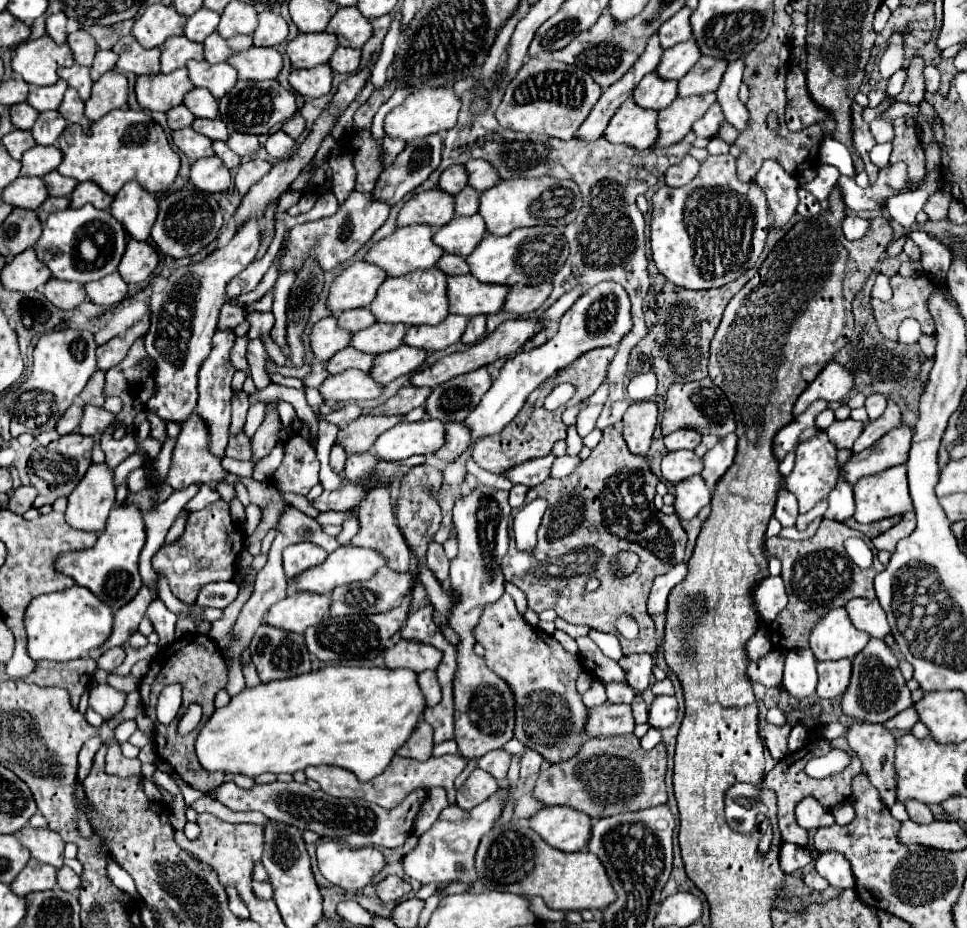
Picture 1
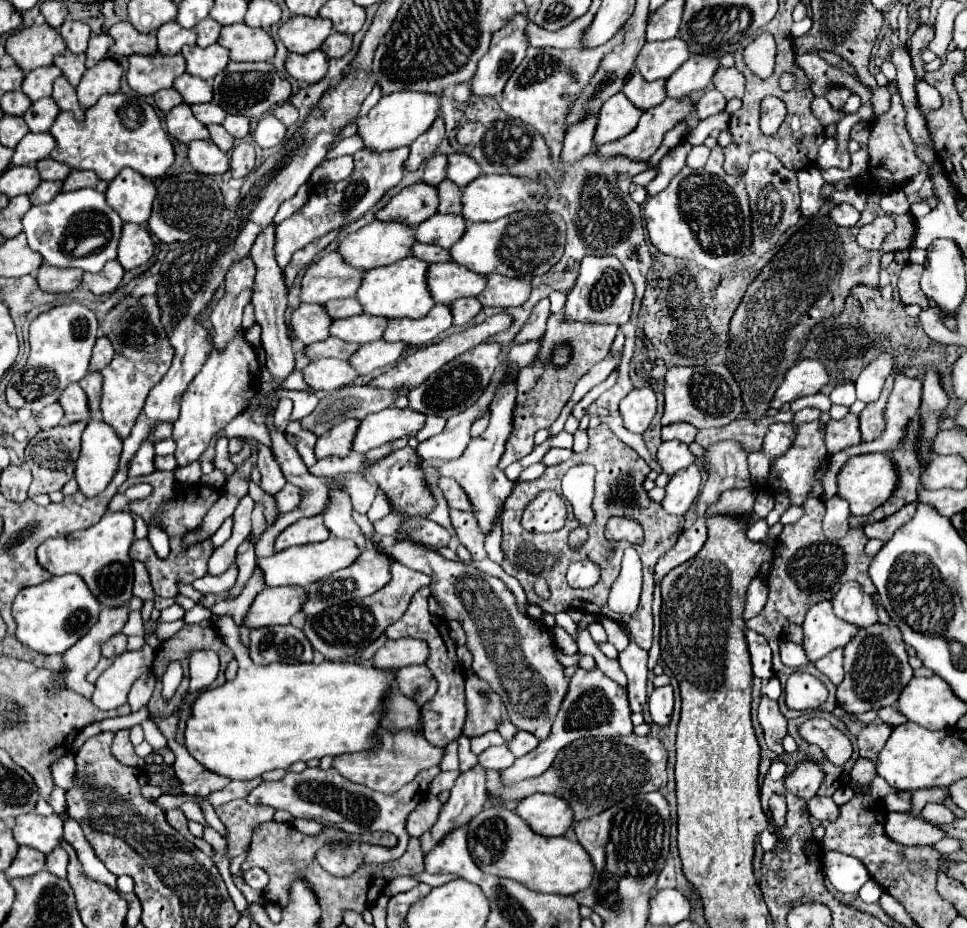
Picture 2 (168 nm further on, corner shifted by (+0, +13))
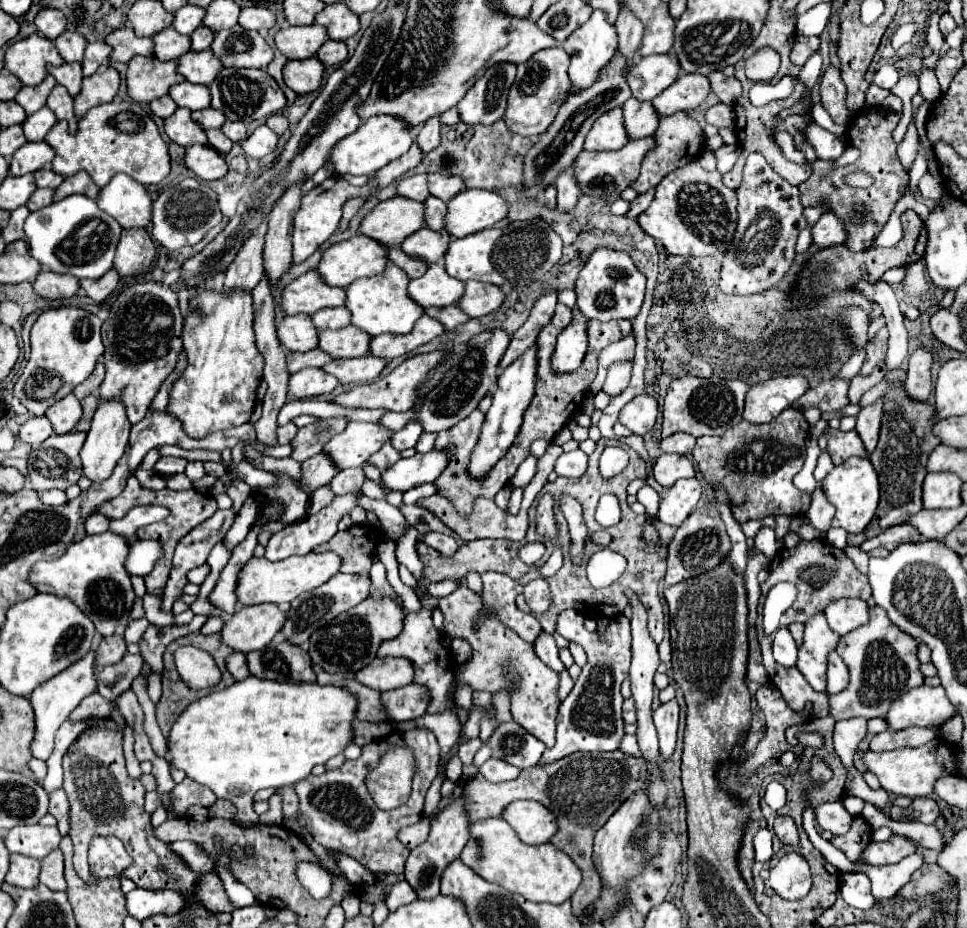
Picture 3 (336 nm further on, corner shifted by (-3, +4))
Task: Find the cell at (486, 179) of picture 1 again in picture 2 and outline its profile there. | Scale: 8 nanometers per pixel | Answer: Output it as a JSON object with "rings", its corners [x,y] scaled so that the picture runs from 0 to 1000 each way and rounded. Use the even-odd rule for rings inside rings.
{"rings":[[[465,166],[463,168],[463,179],[461,179],[461,192],[467,194],[472,200],[482,200],[486,198],[486,194],[494,192],[498,188],[498,183],[494,181],[494,177],[490,172],[486,172],[486,168],[480,166]]]}

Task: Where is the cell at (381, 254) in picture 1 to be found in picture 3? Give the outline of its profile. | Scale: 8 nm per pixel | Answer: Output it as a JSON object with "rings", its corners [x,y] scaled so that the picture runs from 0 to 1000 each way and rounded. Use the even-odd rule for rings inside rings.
{"rings":[[[367,253],[336,268],[328,292],[332,294],[332,298],[336,298],[336,305],[359,309],[367,301],[396,294],[400,283],[402,266],[386,260],[384,255]]]}

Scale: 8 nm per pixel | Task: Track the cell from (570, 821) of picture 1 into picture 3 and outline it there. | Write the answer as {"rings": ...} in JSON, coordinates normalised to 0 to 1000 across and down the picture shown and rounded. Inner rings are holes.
{"rings":[[[531,863],[531,867],[524,867],[518,880],[531,889],[537,904],[545,911],[568,908],[576,898],[574,878],[555,863]]]}

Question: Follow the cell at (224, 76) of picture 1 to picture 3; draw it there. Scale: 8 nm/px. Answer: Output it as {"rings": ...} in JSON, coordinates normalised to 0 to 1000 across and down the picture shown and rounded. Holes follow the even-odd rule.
{"rings":[[[218,53],[206,55],[206,57],[191,57],[185,64],[185,72],[183,72],[183,77],[193,87],[202,85],[198,89],[206,89],[206,92],[218,92],[214,87],[220,87],[229,74],[231,74],[229,66],[224,66],[224,61],[218,57]]]}

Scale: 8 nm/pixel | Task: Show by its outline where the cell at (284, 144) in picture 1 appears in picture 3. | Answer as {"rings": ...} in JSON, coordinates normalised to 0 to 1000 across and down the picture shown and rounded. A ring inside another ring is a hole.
{"rings":[[[270,135],[266,137],[251,154],[249,158],[253,161],[253,165],[257,169],[264,169],[264,171],[270,171],[270,169],[276,169],[278,165],[282,165],[286,161],[286,152],[289,148],[276,137],[276,135]]]}

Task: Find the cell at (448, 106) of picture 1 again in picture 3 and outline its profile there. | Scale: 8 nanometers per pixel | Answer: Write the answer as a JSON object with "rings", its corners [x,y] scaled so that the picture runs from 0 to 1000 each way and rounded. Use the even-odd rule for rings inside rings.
{"rings":[[[388,124],[380,130],[373,133],[373,137],[357,148],[355,152],[351,152],[340,169],[340,173],[346,178],[346,186],[349,189],[386,189],[390,182],[398,180],[402,173],[413,171],[419,163],[425,161],[429,145],[431,145],[433,137],[425,137],[419,128],[415,126],[404,126],[404,124]]]}

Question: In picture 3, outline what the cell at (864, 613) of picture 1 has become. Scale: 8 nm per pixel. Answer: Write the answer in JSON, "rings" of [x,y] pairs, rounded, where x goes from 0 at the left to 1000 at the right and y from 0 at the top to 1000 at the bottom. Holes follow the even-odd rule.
{"rings":[[[888,643],[861,648],[855,656],[855,671],[866,684],[874,684],[899,669],[899,652]]]}

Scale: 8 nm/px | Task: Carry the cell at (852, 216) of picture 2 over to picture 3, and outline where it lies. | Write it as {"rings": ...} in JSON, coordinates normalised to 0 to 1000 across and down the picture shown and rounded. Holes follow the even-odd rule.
{"rings":[[[853,230],[843,242],[841,242],[841,262],[845,266],[857,266],[874,262],[878,255],[878,249],[874,245],[874,238],[863,230]]]}

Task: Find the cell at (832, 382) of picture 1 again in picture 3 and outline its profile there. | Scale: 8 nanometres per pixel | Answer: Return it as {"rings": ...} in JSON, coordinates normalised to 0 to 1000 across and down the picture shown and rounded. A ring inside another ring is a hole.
{"rings":[[[828,404],[801,406],[791,413],[783,413],[775,419],[770,430],[768,452],[775,456],[795,456],[808,443],[816,441],[837,419],[837,411]]]}

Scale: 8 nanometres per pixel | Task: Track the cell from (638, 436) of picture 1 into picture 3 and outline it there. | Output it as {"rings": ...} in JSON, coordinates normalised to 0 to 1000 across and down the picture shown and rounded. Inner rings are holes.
{"rings":[[[659,426],[642,441],[640,456],[646,458],[657,469],[667,469],[669,464],[675,462],[677,449],[679,449],[679,432],[673,426]]]}

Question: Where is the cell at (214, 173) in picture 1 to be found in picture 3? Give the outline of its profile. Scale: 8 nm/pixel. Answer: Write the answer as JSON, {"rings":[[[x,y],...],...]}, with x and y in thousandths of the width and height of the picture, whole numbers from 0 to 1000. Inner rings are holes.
{"rings":[[[200,156],[200,158],[193,158],[191,176],[210,195],[231,193],[235,189],[235,184],[237,184],[237,180],[233,176],[233,169],[229,165],[224,165],[216,156]]]}

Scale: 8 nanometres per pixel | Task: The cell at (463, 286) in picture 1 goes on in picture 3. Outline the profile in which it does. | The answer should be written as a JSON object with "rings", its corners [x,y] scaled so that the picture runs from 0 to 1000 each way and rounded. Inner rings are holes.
{"rings":[[[446,283],[442,294],[423,305],[423,320],[435,331],[462,331],[477,322],[481,305],[464,298],[456,283]]]}

